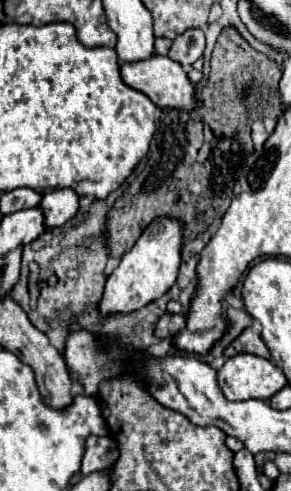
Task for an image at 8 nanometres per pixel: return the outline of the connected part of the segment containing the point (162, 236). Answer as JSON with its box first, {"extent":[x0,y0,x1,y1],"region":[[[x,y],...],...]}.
{"extent":[99,218,181,314],"region":[[[171,218],[153,220],[135,242],[135,246],[121,258],[119,266],[107,278],[103,298],[99,302],[99,314],[131,314],[149,302],[161,298],[177,280],[181,264],[181,224]]]}

